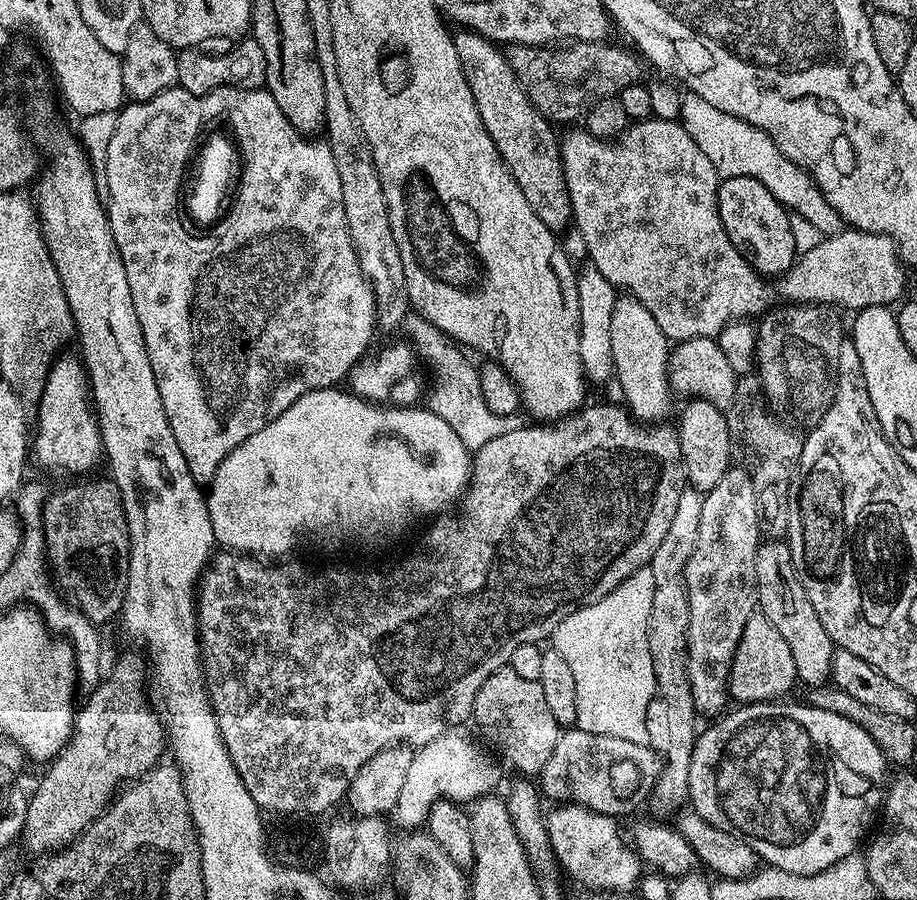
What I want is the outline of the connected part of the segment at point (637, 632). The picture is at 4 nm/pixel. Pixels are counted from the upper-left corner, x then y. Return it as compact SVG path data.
M651 567L639 568L630 574L606 598L571 612L553 630L551 647L566 658L570 674L574 674L574 694L576 695L575 727L591 734L606 734L629 742L648 743L646 734L646 706L656 697L654 662L650 662L650 646L646 642L646 626L650 618L650 605L654 599L654 574Z

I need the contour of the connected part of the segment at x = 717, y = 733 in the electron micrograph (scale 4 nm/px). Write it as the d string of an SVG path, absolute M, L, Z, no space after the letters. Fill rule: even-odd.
M806 702L784 703L741 703L697 735L690 758L688 800L710 826L746 842L765 865L809 876L861 847L884 803L890 765L874 738L862 726L854 726L850 718L812 708Z

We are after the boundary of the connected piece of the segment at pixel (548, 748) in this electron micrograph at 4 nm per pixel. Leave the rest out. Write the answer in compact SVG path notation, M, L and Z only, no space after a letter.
M511 666L498 669L494 674L490 674L490 678L486 678L486 682L482 682L482 690L478 690L474 698L472 720L480 727L481 734L489 740L487 741L489 745L497 744L500 747L499 759L505 765L513 764L520 774L528 778L539 777L546 762L554 753L554 746L557 745L562 733L562 726L554 718L554 714L550 714L550 706L546 704L546 694L542 694L539 680L522 678L522 674L518 674Z

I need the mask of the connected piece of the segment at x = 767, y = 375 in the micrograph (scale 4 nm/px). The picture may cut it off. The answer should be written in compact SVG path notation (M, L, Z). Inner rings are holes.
M791 302L783 306L785 308L774 309L773 307L759 321L761 324L758 324L756 328L754 368L760 377L760 389L764 392L764 399L767 400L769 409L781 421L791 422L793 425L814 426L824 416L828 403L832 401L832 393L836 390L838 350L840 343L846 339L846 328L845 325L844 328L840 325L841 313L835 307L826 304L794 304Z

